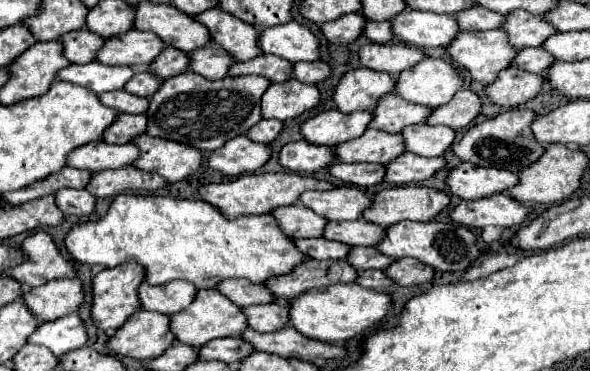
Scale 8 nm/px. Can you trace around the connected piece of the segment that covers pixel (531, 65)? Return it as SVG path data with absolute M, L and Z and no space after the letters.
M521 48L511 60L511 66L533 72L533 74L543 74L543 70L551 66L551 62L553 62L551 54L547 54L543 48Z

